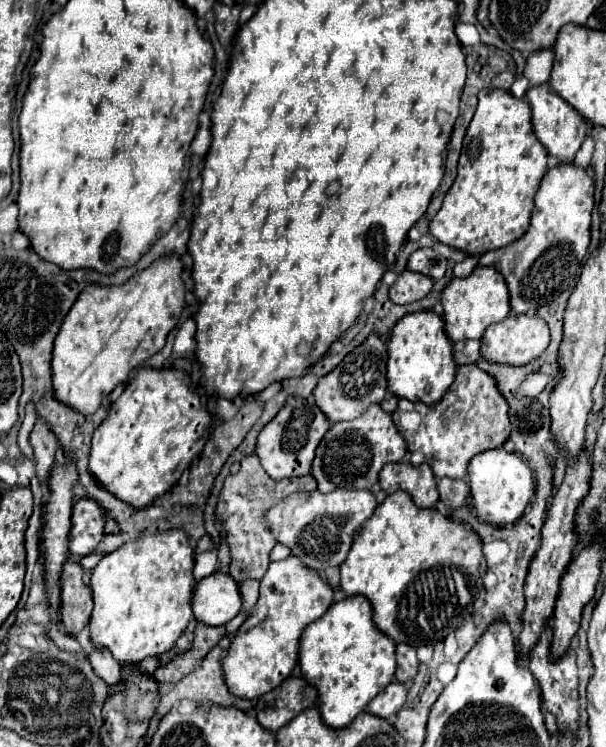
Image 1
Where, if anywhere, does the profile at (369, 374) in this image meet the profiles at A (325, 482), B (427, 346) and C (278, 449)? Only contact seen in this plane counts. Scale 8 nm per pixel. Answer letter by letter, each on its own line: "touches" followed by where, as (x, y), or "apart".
A: touches (357, 416)
B: touches (386, 364)
C: touches (321, 410)

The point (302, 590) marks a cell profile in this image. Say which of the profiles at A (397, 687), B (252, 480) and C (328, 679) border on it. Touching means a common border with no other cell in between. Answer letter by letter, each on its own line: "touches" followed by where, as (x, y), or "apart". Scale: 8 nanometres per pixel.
A: apart
B: touches (266, 570)
C: touches (306, 626)

